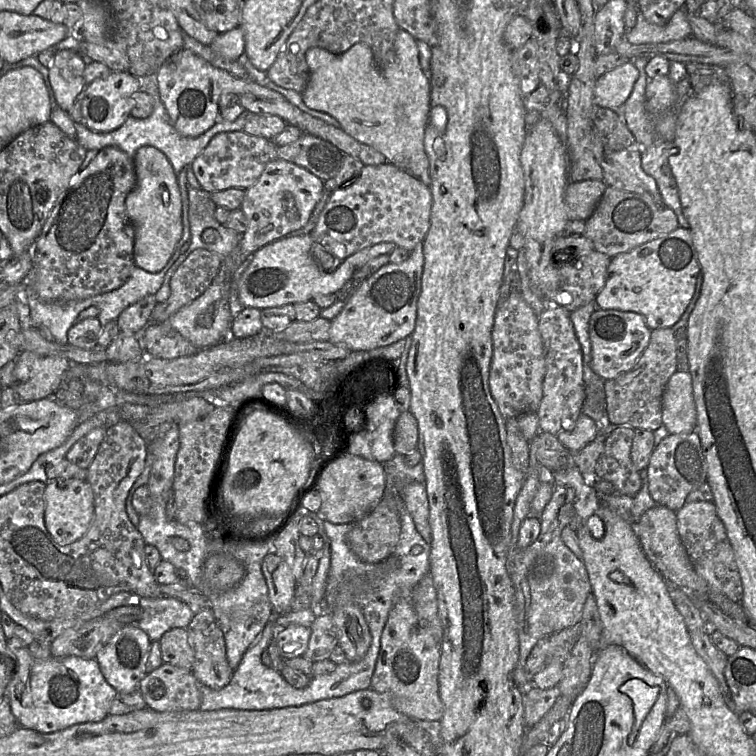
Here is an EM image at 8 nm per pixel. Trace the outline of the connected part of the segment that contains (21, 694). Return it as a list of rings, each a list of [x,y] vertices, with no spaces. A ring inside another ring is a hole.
[[[17,637],[7,639],[7,648],[17,658],[5,695],[19,725],[41,733],[53,733],[75,724],[99,722],[107,717],[118,693],[105,680],[96,659],[67,656],[34,658],[28,644]]]

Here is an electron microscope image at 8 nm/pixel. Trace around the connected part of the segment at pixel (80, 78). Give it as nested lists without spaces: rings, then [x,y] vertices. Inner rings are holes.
[[[68,49],[55,52],[54,61],[49,67],[49,82],[58,106],[66,112],[70,111],[87,85],[84,79],[85,67],[80,53]]]

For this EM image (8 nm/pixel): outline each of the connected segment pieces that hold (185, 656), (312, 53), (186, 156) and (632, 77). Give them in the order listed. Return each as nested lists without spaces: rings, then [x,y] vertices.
[[[170,629],[163,634],[159,642],[164,663],[192,670],[194,652],[187,629]]]
[[[399,29],[394,48],[394,59],[386,67],[377,65],[371,48],[362,42],[354,44],[341,54],[334,54],[319,47],[308,49],[305,59],[309,67],[309,79],[301,96],[307,107],[333,116],[348,135],[382,153],[387,162],[409,172],[429,187],[431,178],[424,136],[431,107],[430,80],[421,68],[417,41],[410,33]]]
[[[150,74],[140,78],[141,89],[154,98],[154,109],[152,114],[145,119],[138,119],[129,116],[126,121],[118,129],[110,132],[96,132],[89,129],[84,123],[76,124],[76,140],[87,150],[102,150],[107,146],[115,146],[124,151],[128,156],[133,158],[137,150],[142,146],[152,146],[163,152],[171,162],[176,175],[182,169],[191,165],[194,159],[205,149],[210,140],[221,132],[242,131],[247,119],[249,111],[244,111],[235,121],[229,122],[218,119],[218,121],[206,132],[197,137],[186,137],[177,132],[172,125],[168,113],[160,100],[158,92],[158,81],[156,74]]]
[[[627,62],[603,74],[597,79],[594,89],[596,104],[621,115],[621,107],[630,97],[638,77],[639,70],[633,62]]]

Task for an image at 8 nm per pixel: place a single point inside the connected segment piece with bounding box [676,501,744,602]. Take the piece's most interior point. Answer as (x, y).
(702, 533)

